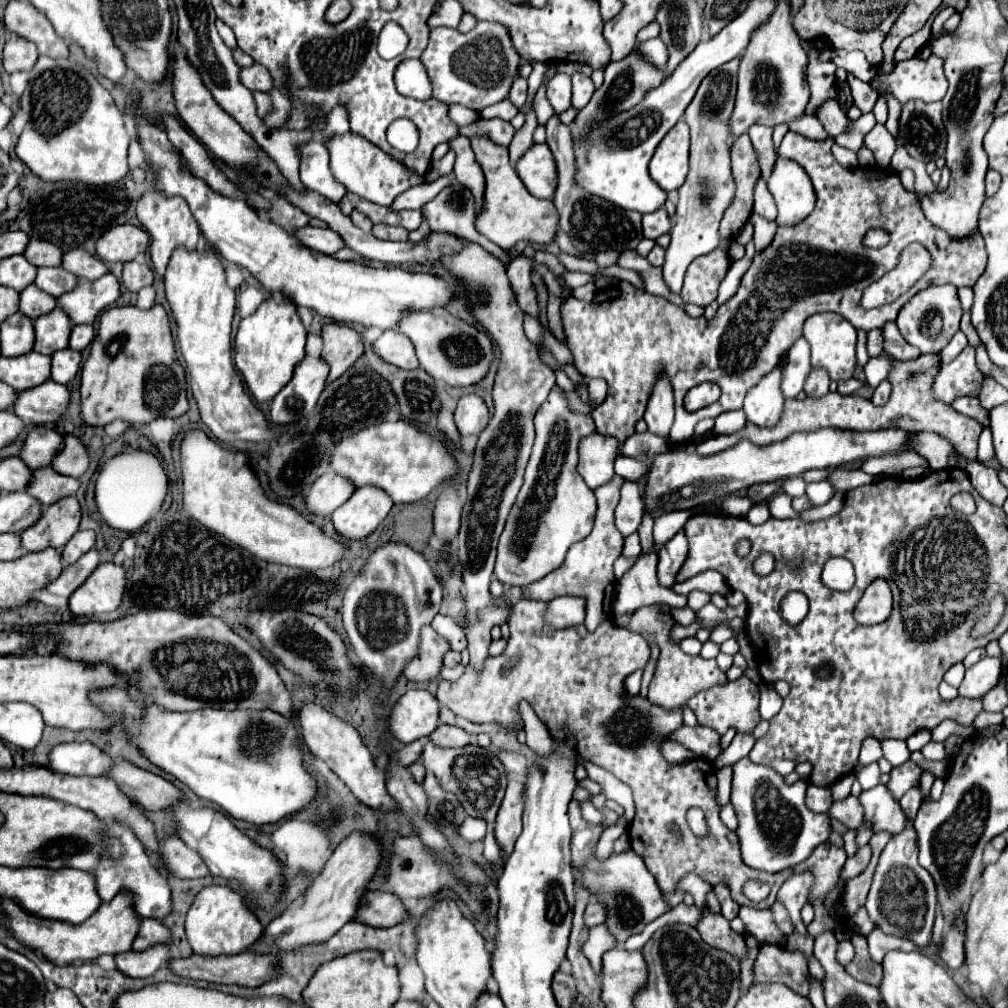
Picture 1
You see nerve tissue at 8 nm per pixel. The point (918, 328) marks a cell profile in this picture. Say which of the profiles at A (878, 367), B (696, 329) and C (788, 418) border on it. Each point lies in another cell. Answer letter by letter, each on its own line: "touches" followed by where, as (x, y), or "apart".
A: apart
B: touches (922, 290)
C: touches (929, 353)

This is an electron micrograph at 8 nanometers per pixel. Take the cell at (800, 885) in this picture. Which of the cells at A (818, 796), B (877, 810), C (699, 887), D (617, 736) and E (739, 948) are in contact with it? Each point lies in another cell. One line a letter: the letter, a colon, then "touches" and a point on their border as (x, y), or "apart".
A: apart
B: apart
C: apart
D: touches (782, 884)
E: apart

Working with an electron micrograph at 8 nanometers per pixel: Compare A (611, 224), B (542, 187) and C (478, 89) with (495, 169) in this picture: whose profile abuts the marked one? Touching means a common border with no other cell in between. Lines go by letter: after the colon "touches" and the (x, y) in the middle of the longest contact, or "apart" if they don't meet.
A: touches (557, 212)
B: touches (527, 188)
C: apart

